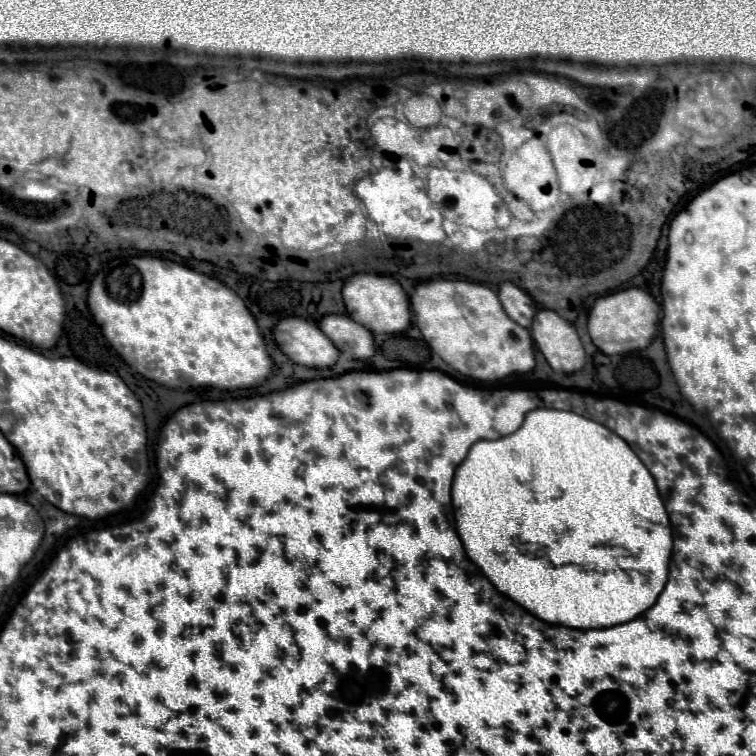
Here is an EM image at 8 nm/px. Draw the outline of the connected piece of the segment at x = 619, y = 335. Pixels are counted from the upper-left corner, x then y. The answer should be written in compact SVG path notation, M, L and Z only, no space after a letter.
M628 288L598 298L588 316L590 338L596 344L596 348L600 348L608 356L646 348L656 334L656 324L658 324L658 304L642 288Z

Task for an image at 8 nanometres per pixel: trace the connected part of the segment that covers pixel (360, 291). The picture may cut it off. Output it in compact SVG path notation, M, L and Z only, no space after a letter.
M354 274L342 288L346 312L358 324L364 324L376 334L396 334L410 326L410 304L408 294L392 276L380 274Z

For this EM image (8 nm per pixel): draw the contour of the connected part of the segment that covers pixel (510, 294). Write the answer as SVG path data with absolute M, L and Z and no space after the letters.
M504 282L500 286L500 290L498 290L498 298L500 298L502 306L504 306L504 312L512 320L516 320L524 328L530 328L532 318L536 314L536 304L524 290L514 286L512 282Z

